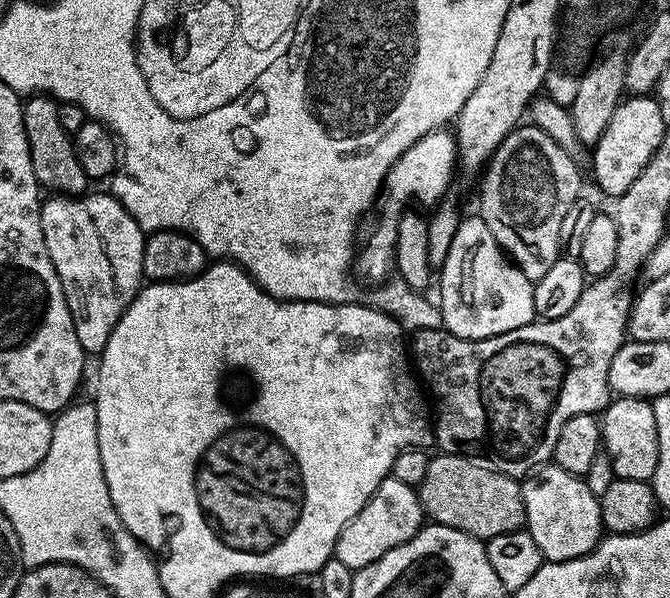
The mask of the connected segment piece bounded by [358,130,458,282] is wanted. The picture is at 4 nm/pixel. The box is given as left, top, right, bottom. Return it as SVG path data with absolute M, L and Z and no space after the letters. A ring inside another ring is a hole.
M437 130L426 134L418 142L414 142L414 146L410 146L410 150L406 150L402 154L402 158L398 158L392 164L392 169L388 172L388 177L384 179L384 187L382 189L382 199L378 204L378 212L380 208L380 225L373 230L368 236L368 241L363 241L362 252L364 248L364 257L359 257L358 272L370 279L376 280L372 282L383 282L389 279L390 273L394 268L396 259L396 228L399 226L399 220L402 213L409 207L411 200L417 200L420 204L430 204L436 206L441 200L445 199L448 187L452 184L452 175L458 172L458 151L456 148L456 138L451 131Z

